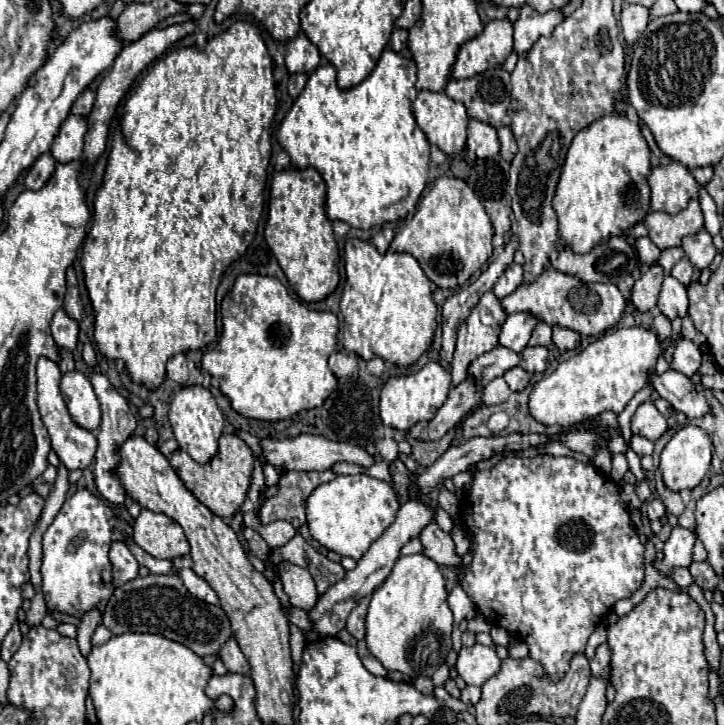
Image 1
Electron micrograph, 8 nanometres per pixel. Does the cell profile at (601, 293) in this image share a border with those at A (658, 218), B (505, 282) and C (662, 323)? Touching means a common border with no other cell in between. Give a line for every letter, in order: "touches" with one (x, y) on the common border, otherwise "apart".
A: apart
B: touches (513, 291)
C: apart

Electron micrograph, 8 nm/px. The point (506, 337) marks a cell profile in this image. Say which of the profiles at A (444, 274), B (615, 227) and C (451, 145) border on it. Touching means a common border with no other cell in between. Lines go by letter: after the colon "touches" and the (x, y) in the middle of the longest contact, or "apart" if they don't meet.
A: apart
B: apart
C: apart

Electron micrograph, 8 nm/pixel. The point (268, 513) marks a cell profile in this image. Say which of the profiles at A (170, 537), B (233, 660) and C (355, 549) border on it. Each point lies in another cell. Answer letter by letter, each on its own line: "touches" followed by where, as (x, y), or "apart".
A: apart
B: apart
C: touches (311, 493)

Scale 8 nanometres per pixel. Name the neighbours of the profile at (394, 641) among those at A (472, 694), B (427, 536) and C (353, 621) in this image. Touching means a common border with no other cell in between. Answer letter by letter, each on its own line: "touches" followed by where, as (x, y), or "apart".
A: apart
B: touches (431, 559)
C: touches (365, 617)

